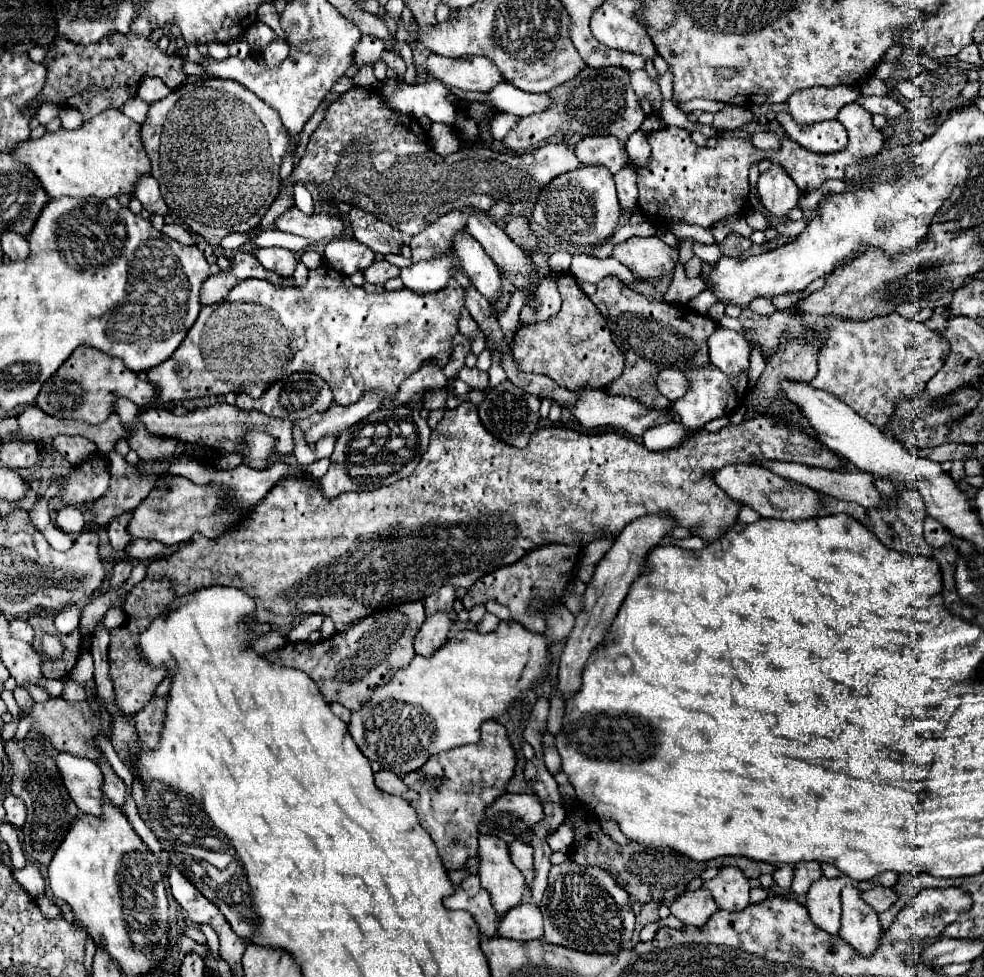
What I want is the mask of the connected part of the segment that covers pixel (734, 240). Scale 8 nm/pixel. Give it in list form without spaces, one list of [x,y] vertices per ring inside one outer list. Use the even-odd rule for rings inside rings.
[[[730,236],[726,238],[722,244],[718,244],[722,256],[732,256],[732,258],[738,258],[742,252],[746,252],[748,248],[752,246],[750,240],[742,238],[742,236]]]

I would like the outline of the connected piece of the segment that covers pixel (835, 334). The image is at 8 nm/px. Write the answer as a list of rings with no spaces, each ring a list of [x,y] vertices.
[[[896,312],[866,322],[854,322],[842,318],[830,318],[830,320],[832,324],[828,326],[826,346],[822,346],[818,354],[818,376],[810,384],[814,388],[834,394],[838,400],[846,404],[854,404],[854,408],[858,408],[858,414],[876,428],[884,428],[888,424],[888,418],[894,412],[894,402],[902,398],[902,394],[922,396],[928,380],[942,368],[942,356],[948,356],[950,352],[950,346],[942,336],[928,330],[922,322],[908,320]]]

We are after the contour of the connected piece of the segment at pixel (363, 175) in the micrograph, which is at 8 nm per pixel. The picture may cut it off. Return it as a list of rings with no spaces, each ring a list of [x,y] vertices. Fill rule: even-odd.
[[[354,86],[328,106],[324,120],[310,136],[304,158],[292,170],[290,182],[296,184],[298,180],[300,182],[308,180],[312,184],[328,186],[332,198],[362,208],[368,214],[374,214],[378,220],[398,228],[400,232],[414,236],[422,232],[426,226],[430,226],[430,222],[436,222],[440,216],[452,210],[462,210],[462,208],[488,210],[488,206],[492,206],[496,200],[510,200],[510,202],[534,200],[540,194],[542,186],[546,186],[546,182],[550,182],[552,178],[568,170],[576,170],[580,166],[582,164],[576,158],[574,150],[568,150],[562,144],[546,144],[524,156],[496,152],[488,146],[470,144],[442,158],[434,154],[434,148],[426,140],[426,130],[420,126],[420,122],[414,116],[390,108],[376,88]]]

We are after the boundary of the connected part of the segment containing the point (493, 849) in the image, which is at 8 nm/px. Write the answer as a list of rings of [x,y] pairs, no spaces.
[[[490,834],[480,836],[478,858],[480,884],[484,890],[488,890],[496,914],[502,918],[506,910],[512,910],[524,898],[526,882],[522,878],[522,872],[512,864],[506,842]]]

